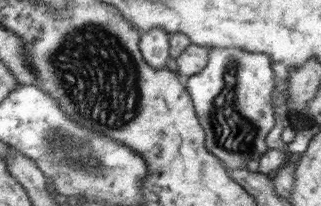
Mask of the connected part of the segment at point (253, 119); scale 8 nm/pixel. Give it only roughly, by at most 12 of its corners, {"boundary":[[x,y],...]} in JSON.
{"boundary":[[212,47],[183,79],[228,170],[269,149],[277,78],[262,53]]}

